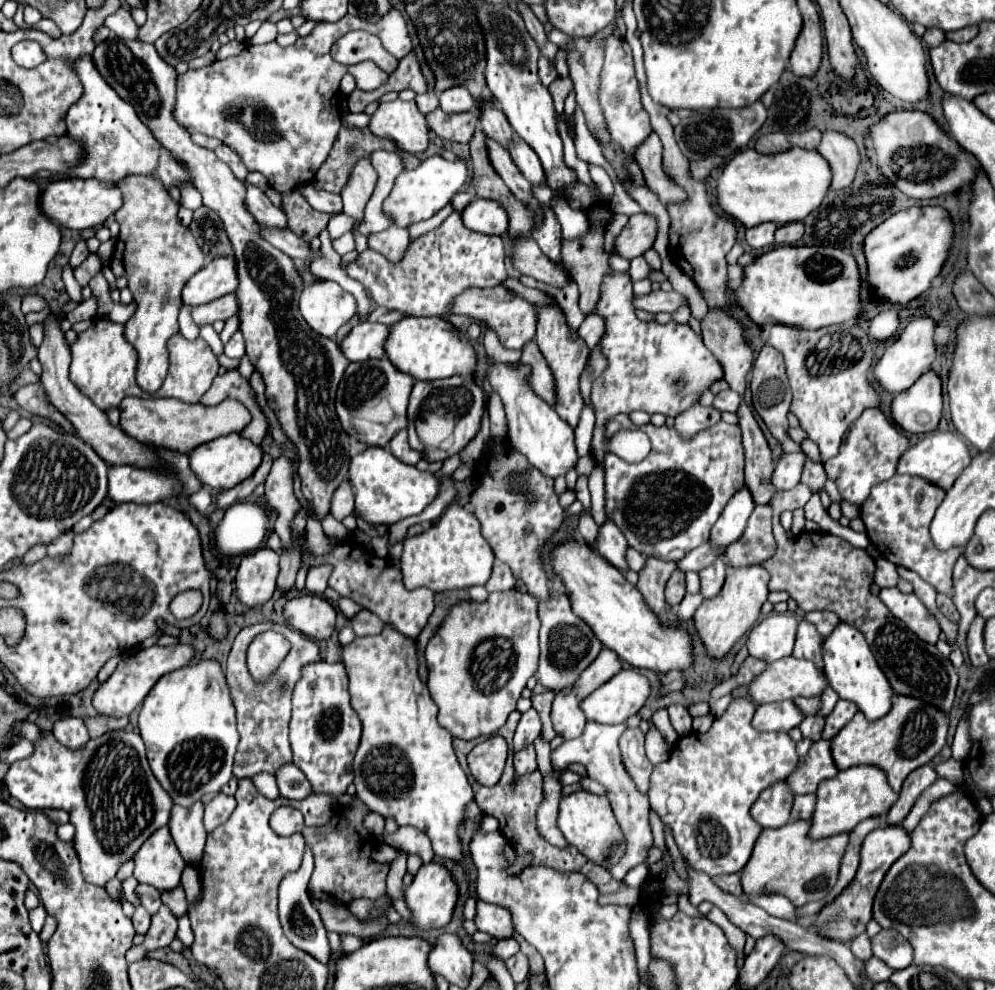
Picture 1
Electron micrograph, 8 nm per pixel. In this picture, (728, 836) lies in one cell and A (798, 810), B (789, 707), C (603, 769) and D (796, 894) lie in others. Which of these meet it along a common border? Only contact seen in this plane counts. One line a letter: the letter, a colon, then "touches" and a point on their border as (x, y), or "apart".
A: apart
B: touches (763, 730)
C: touches (648, 803)
D: touches (751, 851)

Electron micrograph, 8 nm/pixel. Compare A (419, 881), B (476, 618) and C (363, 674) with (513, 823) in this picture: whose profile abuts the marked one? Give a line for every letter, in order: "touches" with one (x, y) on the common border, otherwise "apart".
A: apart
B: touches (468, 739)
C: touches (462, 769)

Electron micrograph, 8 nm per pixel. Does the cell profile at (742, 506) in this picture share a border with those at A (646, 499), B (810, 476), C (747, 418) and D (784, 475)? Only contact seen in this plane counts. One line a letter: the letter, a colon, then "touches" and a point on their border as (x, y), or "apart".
A: touches (723, 509)
B: apart
C: touches (751, 494)
D: apart

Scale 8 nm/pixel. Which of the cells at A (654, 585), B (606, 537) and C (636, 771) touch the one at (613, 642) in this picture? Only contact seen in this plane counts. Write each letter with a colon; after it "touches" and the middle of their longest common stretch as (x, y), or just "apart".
A: touches (647, 603)
B: touches (608, 561)
C: apart

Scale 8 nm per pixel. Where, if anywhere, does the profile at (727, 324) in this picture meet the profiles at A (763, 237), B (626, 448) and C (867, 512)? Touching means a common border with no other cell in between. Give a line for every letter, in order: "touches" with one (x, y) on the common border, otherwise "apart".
A: apart
B: touches (713, 354)
C: apart

